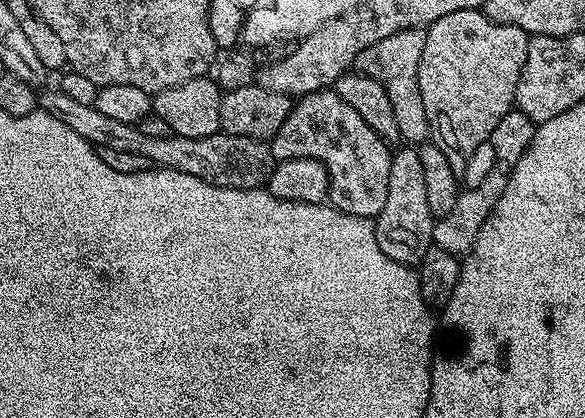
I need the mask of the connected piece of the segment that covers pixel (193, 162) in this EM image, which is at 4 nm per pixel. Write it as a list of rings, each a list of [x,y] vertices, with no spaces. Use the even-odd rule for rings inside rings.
[[[44,89],[38,95],[38,107],[47,114],[56,116],[57,120],[61,120],[63,124],[69,125],[69,128],[93,146],[118,148],[121,151],[145,156],[156,167],[179,170],[189,176],[197,176],[211,186],[257,190],[266,187],[267,180],[277,165],[270,145],[267,142],[259,142],[255,138],[233,136],[222,132],[204,138],[179,135],[147,136],[140,127],[127,125],[121,120],[102,115],[95,106],[80,104],[77,100],[70,99],[61,89],[46,90]]]

